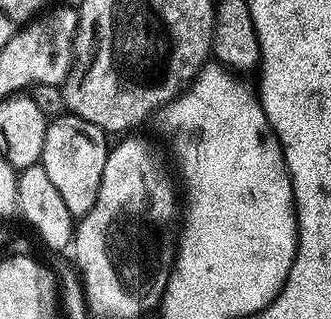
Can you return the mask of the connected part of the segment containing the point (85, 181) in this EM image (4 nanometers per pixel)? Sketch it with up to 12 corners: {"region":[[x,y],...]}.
{"region":[[48,122],[41,162],[72,217],[98,199],[108,132]]}

